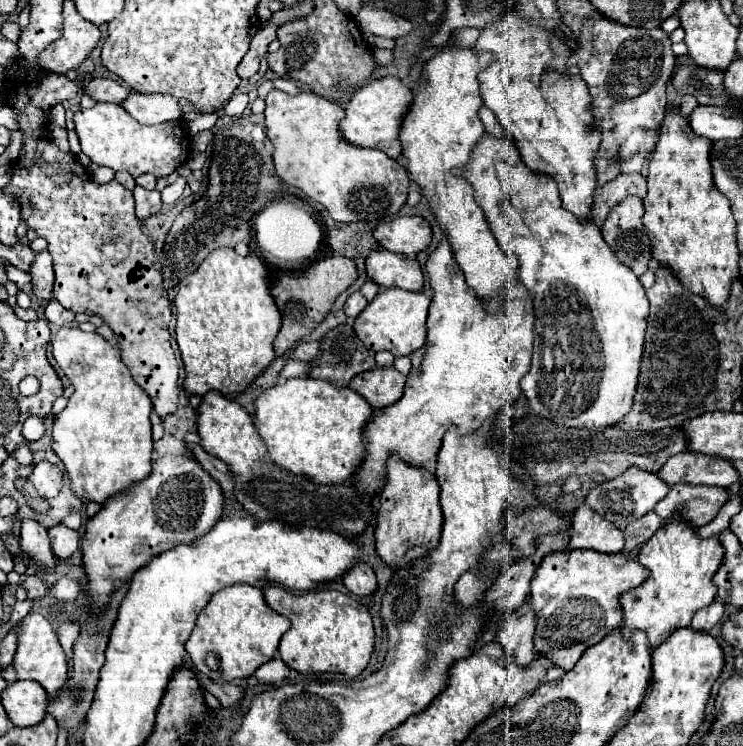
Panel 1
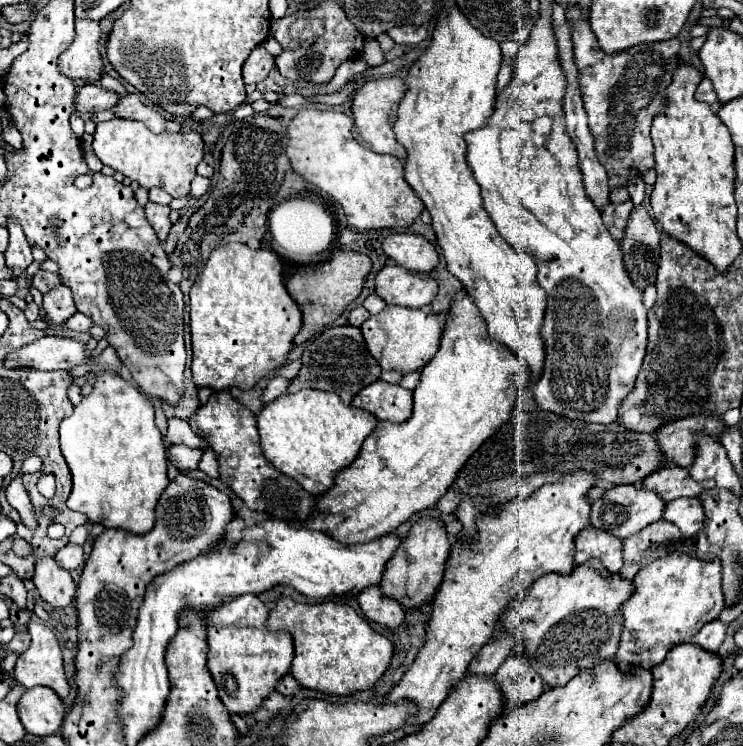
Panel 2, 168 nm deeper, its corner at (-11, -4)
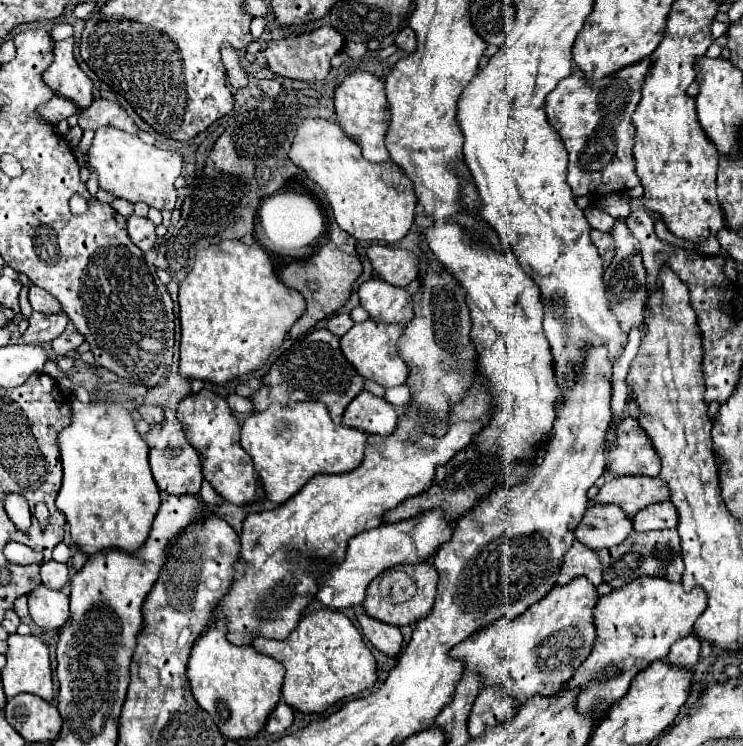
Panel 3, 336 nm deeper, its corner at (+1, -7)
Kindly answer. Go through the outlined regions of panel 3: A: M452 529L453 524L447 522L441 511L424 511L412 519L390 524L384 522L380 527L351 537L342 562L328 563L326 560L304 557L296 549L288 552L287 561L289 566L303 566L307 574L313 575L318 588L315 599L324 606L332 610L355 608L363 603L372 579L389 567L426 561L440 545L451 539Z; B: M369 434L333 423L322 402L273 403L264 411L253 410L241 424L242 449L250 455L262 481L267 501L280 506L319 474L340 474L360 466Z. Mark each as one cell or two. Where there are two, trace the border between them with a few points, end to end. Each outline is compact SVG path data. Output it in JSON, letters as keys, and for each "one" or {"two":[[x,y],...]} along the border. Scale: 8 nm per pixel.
{"A":"one","B":"one"}

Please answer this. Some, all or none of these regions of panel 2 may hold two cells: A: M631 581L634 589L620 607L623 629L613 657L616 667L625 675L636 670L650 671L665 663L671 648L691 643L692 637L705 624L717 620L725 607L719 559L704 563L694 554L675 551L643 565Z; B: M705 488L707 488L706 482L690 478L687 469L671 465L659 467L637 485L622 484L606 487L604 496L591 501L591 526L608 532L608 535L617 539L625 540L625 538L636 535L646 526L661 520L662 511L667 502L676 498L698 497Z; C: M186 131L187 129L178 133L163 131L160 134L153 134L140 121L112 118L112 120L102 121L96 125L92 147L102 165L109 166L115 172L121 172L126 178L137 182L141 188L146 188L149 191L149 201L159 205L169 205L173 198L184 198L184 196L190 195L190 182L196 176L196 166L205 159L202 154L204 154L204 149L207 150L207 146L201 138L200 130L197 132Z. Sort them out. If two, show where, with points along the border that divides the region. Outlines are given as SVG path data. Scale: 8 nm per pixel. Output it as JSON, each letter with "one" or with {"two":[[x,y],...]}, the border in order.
{"A":"one","B":{"two":[[638,484],[644,489],[653,491],[665,503]]},"C":{"two":[[148,190],[154,186],[162,187],[173,197]]}}

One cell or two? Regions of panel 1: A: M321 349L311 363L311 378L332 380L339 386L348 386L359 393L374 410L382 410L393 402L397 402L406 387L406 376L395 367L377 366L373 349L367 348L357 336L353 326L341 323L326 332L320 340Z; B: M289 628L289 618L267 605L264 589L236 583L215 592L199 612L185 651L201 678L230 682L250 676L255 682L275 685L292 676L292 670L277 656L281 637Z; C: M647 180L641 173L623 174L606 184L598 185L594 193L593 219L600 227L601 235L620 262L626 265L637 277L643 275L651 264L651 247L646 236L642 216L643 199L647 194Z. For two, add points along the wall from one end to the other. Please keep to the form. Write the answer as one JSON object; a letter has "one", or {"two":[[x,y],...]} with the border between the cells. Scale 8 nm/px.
{"A":{"two":[[376,365],[371,369],[358,373],[348,385]]},"B":{"two":[[276,656],[265,661],[253,673],[253,677]]},"C":{"two":[[642,199],[636,195],[625,197],[608,212],[604,221],[599,226]]}}

